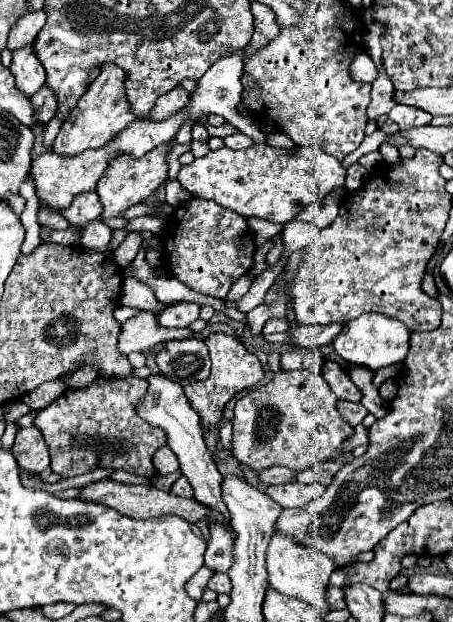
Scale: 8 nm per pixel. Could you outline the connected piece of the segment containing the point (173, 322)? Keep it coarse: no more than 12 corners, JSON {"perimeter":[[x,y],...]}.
{"perimeter":[[180,302],[162,310],[162,328],[186,328],[200,316],[200,306]]}

